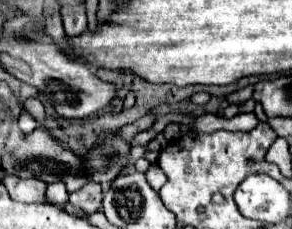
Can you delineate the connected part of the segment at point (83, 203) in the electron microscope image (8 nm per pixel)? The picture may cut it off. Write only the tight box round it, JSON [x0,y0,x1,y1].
[69,183,101,213]

